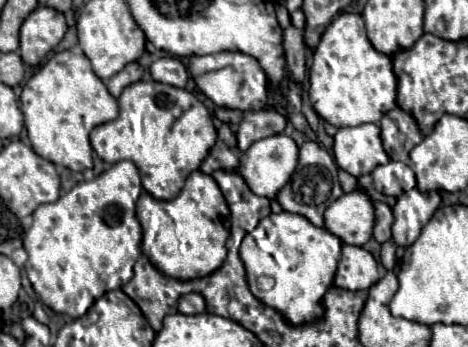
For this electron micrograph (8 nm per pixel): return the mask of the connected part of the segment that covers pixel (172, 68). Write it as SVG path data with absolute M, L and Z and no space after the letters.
M161 57L155 63L151 63L149 73L155 81L175 85L175 87L185 87L187 83L187 69L177 57Z

